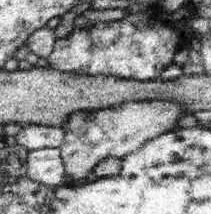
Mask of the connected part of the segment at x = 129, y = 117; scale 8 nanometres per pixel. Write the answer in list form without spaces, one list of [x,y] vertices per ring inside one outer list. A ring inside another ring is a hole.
[[[166,100],[129,101],[116,108],[74,112],[61,127],[65,134],[59,148],[65,175],[71,179],[86,179],[108,156],[123,158],[137,152],[146,142],[175,128],[178,119],[188,114],[176,103]]]

